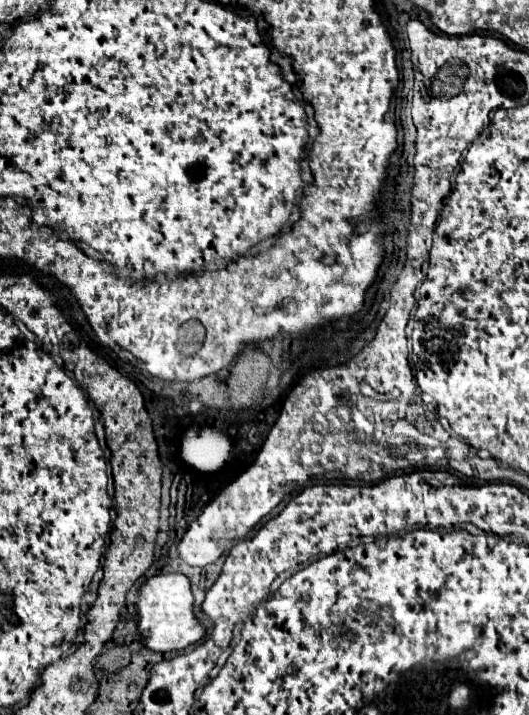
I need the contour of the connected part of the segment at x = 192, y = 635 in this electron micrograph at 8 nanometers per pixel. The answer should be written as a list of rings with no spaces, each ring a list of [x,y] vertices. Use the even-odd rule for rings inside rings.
[[[166,573],[154,575],[146,579],[140,587],[138,601],[136,601],[136,615],[138,615],[138,635],[144,647],[152,651],[178,651],[186,649],[188,645],[200,641],[204,637],[204,627],[196,621],[192,613],[192,591],[190,581],[182,573]]]

